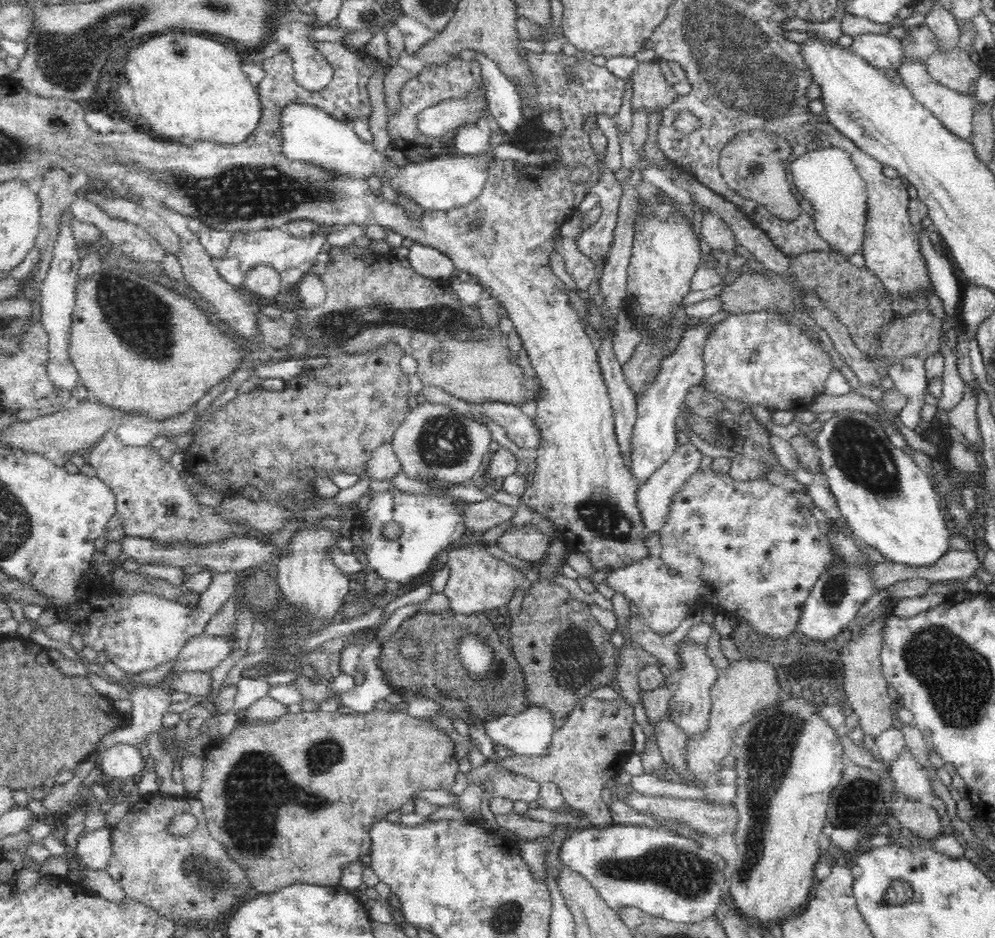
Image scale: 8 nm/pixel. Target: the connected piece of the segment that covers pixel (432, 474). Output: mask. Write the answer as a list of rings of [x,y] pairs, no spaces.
[[[421,402],[406,416],[391,440],[400,470],[418,481],[440,481],[446,484],[470,483],[482,466],[482,458],[490,450],[490,430],[468,416],[457,414],[444,404]]]

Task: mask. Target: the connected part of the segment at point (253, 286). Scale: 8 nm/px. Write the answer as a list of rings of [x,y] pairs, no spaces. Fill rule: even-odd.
[[[258,264],[245,275],[245,285],[248,291],[260,297],[260,302],[273,301],[274,297],[285,287],[280,273],[269,264]]]

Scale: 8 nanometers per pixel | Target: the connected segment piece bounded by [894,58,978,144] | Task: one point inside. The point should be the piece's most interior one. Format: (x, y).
(955, 111)

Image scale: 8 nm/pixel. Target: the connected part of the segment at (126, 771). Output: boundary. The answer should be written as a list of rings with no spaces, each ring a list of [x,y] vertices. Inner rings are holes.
[[[114,744],[105,752],[99,767],[103,774],[115,776],[137,782],[140,780],[142,771],[146,770],[144,758],[139,750],[127,744]]]

